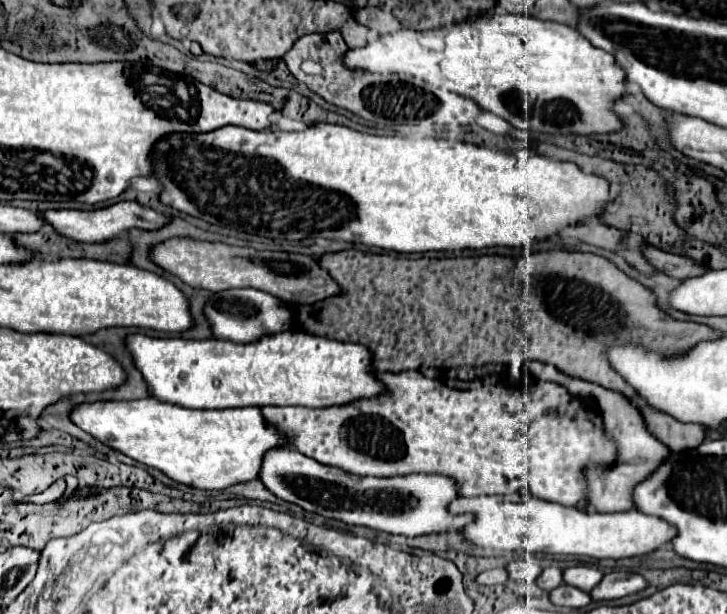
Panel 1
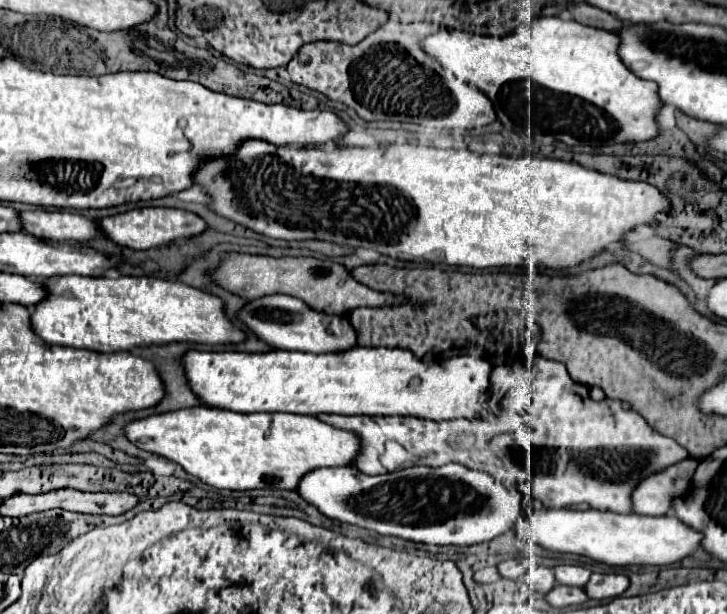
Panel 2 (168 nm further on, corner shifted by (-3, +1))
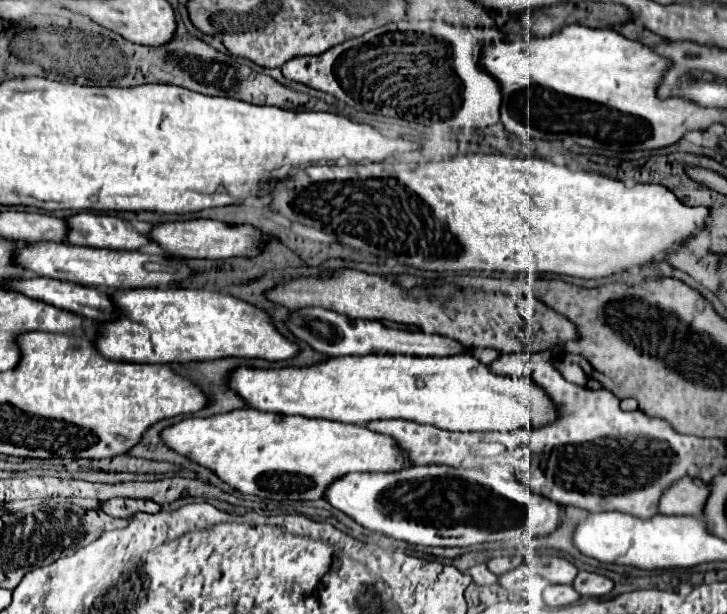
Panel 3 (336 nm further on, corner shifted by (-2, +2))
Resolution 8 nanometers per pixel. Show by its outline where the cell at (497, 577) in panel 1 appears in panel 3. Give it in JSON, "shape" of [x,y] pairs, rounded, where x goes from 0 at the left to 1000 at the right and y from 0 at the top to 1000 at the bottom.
{"shape":[[[666,917],[646,923],[646,927],[641,930],[641,936],[646,936],[646,940],[649,940],[649,946],[652,946],[655,953],[680,953],[680,950],[682,950],[682,943],[685,943],[680,933],[674,933],[674,930],[671,930],[671,923],[669,923]]]}

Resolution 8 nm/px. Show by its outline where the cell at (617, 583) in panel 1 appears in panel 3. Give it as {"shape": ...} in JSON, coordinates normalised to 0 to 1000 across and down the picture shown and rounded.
{"shape":[[[795,930],[792,943],[790,943],[790,959],[806,972],[831,972],[842,963],[842,956],[845,956],[845,950],[836,940],[823,936],[823,933]]]}

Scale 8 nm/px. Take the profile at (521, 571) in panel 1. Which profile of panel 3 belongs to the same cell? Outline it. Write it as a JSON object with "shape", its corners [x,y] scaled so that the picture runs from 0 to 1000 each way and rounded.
{"shape":[[[682,907],[682,910],[674,910],[671,914],[671,927],[680,933],[680,936],[691,936],[696,930],[702,930],[707,920],[702,914],[702,907]]]}

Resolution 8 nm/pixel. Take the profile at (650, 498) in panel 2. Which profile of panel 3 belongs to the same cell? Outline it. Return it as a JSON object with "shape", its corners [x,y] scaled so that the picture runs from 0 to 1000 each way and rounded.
{"shape":[[[941,777],[930,783],[922,796],[913,800],[908,813],[908,836],[911,839],[957,839],[963,842],[968,836],[968,822],[974,813],[974,796],[963,780]]]}

